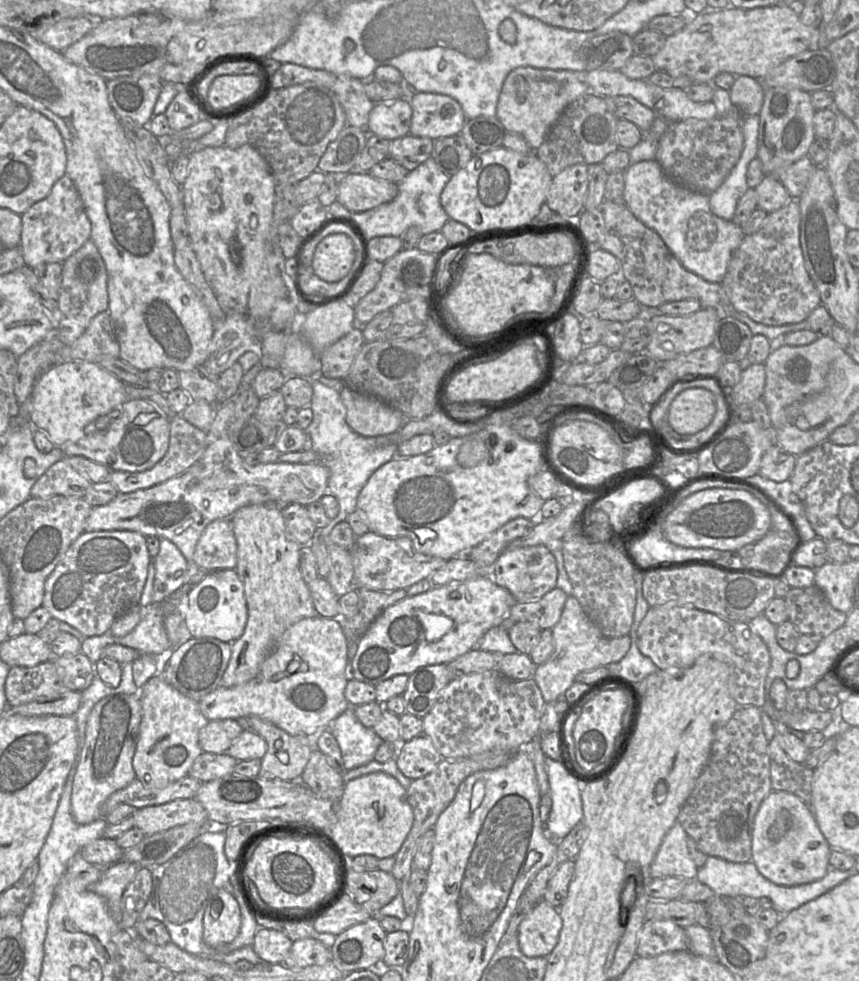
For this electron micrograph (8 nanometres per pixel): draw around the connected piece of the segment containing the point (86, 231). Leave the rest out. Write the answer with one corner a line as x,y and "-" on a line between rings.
67,174
53,185
49,194
22,215
20,250
25,265
35,268
41,263
63,263
90,239
91,223
82,199

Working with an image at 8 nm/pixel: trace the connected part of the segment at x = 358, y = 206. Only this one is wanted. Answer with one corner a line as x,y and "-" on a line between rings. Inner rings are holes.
351,171
338,183
337,201
350,212
364,212
392,201
397,194
396,183

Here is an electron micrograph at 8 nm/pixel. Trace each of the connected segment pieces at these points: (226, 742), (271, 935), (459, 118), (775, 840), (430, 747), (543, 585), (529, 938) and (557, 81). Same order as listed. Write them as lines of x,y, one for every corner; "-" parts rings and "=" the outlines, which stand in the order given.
236,719
212,720
200,730
199,745
203,752
223,754
242,732
=
259,928
252,947
261,961
269,964
284,964
293,941
283,933
267,928
=
416,92
409,97
412,108
410,135
432,140
459,135
467,121
454,98
435,93
=
772,790
762,801
753,822
751,861
766,879
782,886
798,886
819,880
830,869
829,856
832,849
822,834
810,806
798,796
787,791
=
424,734
398,744
398,753
393,758
399,770
412,780
431,773
442,760
431,739
=
534,545
519,549
505,549
488,574
501,587
506,588
517,602
538,600
557,585
558,570
550,547
=
542,899
519,924
521,952
527,957
547,957
558,943
561,928
559,909
=
519,67
506,77
499,96
496,117
507,133
522,136
532,150
537,150
565,108
590,92
584,73
569,70

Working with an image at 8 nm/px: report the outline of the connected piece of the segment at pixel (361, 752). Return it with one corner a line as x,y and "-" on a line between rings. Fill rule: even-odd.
349,706
328,727
338,742
346,770
374,760
378,747
384,742
372,728
365,727
357,719
355,707

